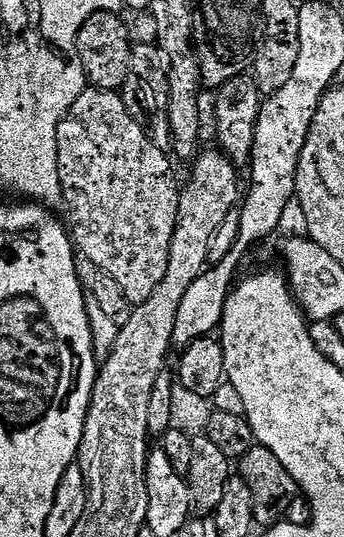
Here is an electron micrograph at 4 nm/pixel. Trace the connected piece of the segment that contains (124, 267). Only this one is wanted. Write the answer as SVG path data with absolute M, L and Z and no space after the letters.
M91 87L83 91L81 97L77 97L77 101L69 109L69 113L61 121L61 125L57 129L57 161L59 162L59 184L63 186L63 203L67 211L71 214L71 223L69 230L71 238L77 248L78 254L84 260L88 259L93 266L102 274L113 277L113 281L117 281L117 285L121 285L121 289L125 293L125 297L132 305L143 303L149 297L153 297L153 289L157 289L157 285L161 285L161 277L165 277L165 269L169 269L169 253L171 252L171 242L173 241L173 233L175 226L179 220L179 192L181 183L175 180L175 171L171 168L168 152L163 151L157 145L153 145L153 141L147 136L147 130L141 125L137 125L137 121L129 113L129 109L125 109L125 101L119 91L102 91L99 87Z

